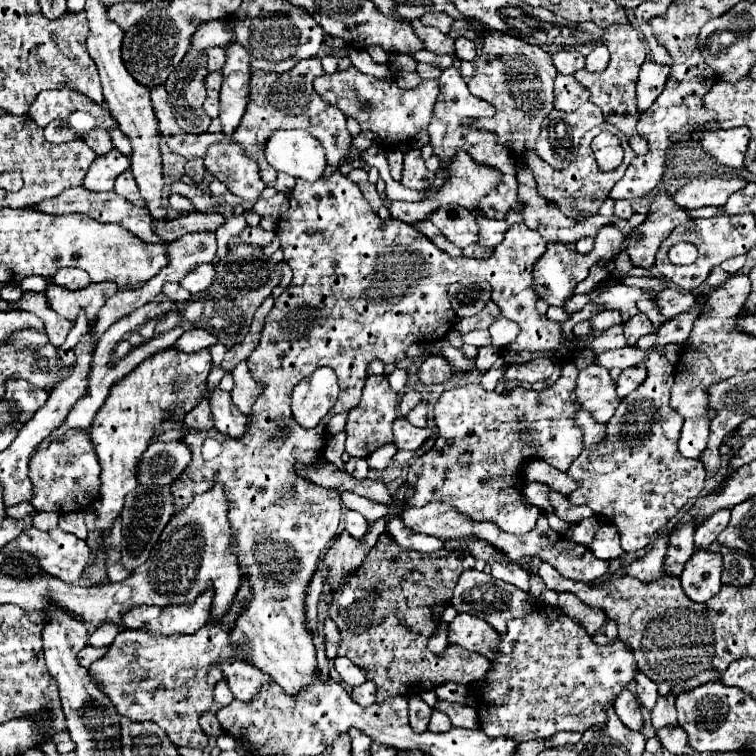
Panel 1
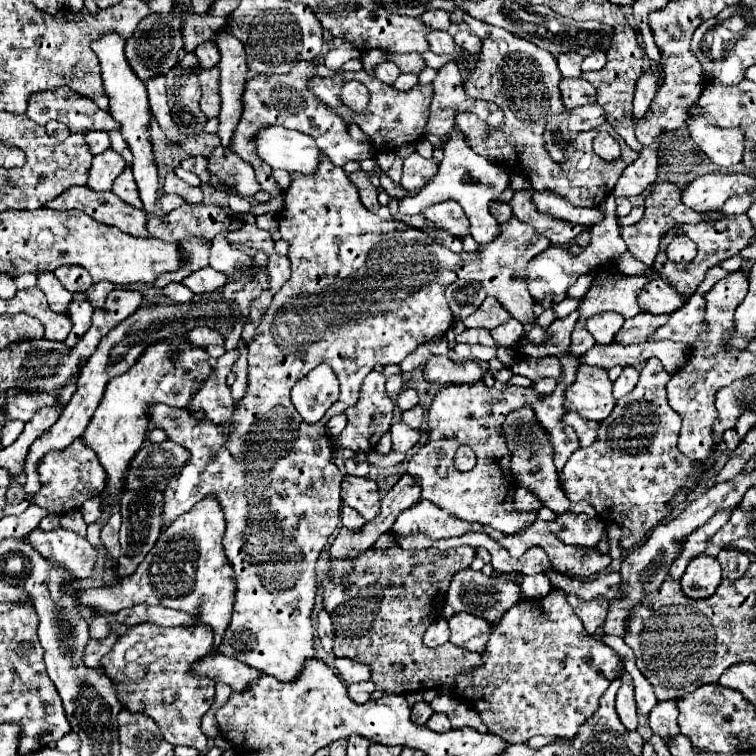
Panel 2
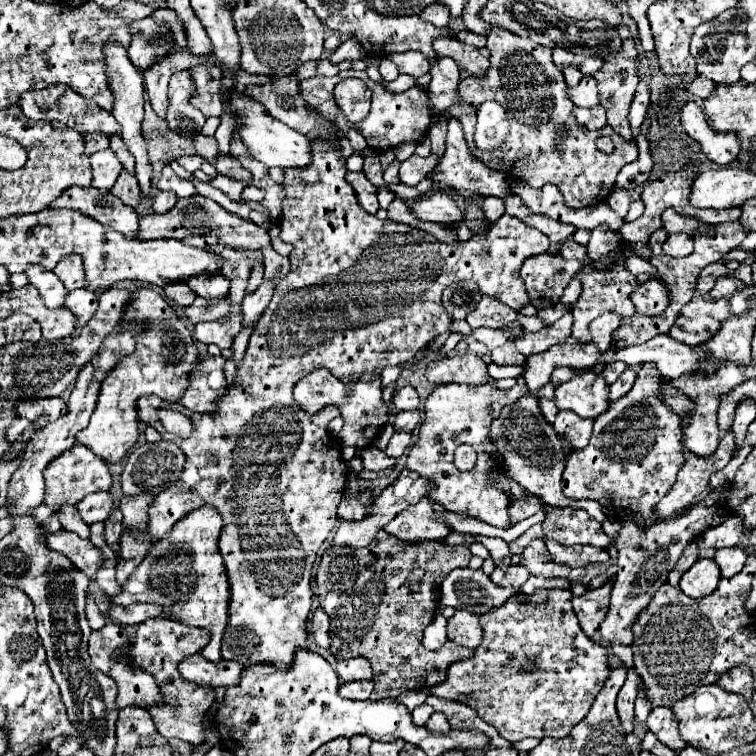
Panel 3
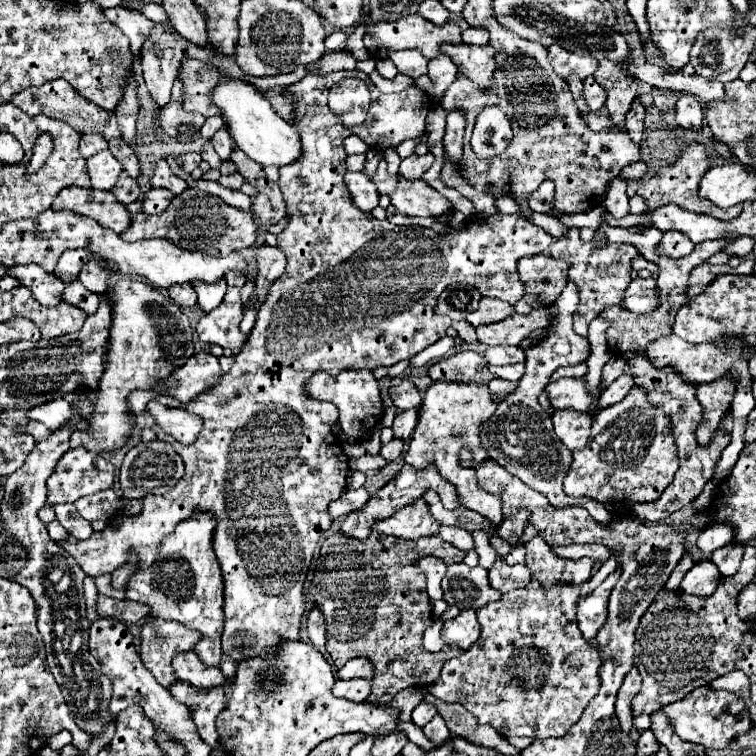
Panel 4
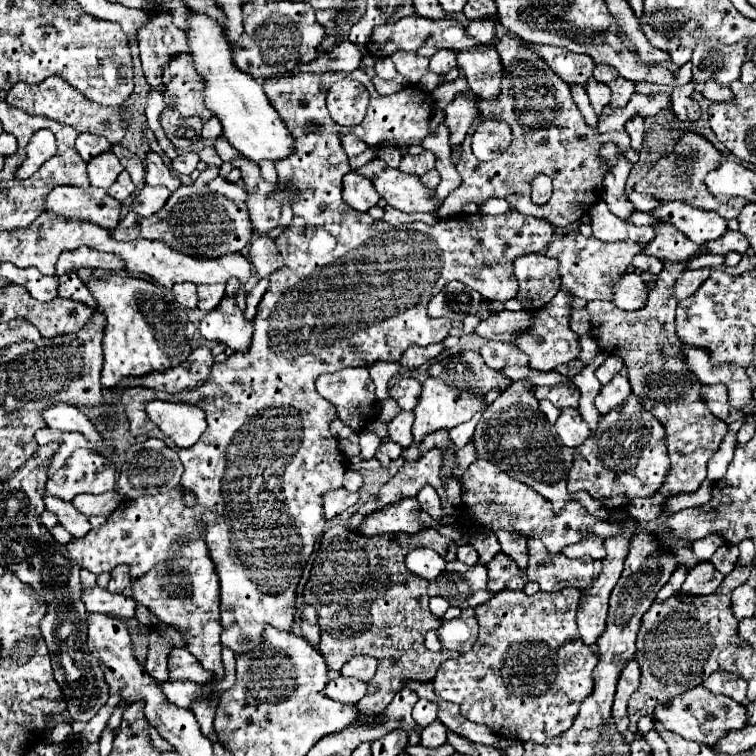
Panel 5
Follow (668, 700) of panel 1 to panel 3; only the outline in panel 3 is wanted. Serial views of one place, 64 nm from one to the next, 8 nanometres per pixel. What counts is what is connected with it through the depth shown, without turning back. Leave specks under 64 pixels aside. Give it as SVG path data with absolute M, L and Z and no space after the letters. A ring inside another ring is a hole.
M656 706L652 708L648 720L646 720L650 732L668 748L674 752L680 752L684 748L684 742L678 734L678 720L674 718L674 712L668 706Z

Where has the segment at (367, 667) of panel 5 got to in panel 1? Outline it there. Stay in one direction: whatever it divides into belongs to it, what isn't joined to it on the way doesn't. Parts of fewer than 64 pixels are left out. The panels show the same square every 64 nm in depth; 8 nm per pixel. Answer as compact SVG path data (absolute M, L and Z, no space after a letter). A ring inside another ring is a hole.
M336 658L334 660L334 668L336 668L336 672L340 674L340 678L342 678L342 682L346 682L348 686L358 686L358 684L362 684L362 682L366 682L366 672L364 670L360 670L358 666L354 666L354 662L350 662L348 658Z

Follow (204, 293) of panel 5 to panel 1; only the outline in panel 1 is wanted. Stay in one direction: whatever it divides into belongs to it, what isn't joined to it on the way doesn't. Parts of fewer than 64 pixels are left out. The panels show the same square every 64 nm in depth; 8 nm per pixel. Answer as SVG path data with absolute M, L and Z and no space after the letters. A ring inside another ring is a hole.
M202 264L202 266L194 266L194 270L190 270L190 274L186 274L186 278L182 278L182 286L188 290L188 292L202 292L206 290L214 280L214 268L212 264Z

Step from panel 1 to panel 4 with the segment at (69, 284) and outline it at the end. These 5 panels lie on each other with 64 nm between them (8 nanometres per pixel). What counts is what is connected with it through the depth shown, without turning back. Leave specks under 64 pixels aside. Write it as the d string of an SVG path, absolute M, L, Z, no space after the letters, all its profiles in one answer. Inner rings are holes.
M68 250L60 256L58 264L56 264L56 270L54 274L62 280L62 282L68 282L68 280L74 280L78 277L80 268L86 264L86 260L90 258L90 254L82 252L82 250Z

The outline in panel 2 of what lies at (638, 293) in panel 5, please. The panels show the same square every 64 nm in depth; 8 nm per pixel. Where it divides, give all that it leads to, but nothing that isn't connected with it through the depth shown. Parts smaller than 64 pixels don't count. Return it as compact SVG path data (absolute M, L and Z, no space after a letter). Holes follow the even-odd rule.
M662 278L648 282L640 296L638 296L638 304L644 312L650 314L672 314L674 310L682 308L688 302L688 298L680 296L668 282L664 282Z

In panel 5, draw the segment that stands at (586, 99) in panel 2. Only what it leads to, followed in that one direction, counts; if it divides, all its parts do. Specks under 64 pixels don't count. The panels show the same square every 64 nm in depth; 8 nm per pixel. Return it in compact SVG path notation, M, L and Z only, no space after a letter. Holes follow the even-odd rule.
M588 80L586 82L586 94L588 94L588 98L590 98L590 104L592 104L592 108L594 108L594 112L596 114L600 114L602 112L602 108L610 102L610 96L612 96L612 92L610 92L610 88L606 88L602 82L598 82L598 80Z

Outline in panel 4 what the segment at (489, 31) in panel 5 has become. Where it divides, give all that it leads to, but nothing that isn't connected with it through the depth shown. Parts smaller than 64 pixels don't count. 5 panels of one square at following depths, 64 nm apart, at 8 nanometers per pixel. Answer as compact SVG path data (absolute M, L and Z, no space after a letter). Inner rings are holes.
M466 28L466 30L462 30L462 42L464 44L474 44L474 46L484 46L484 44L488 44L488 30Z

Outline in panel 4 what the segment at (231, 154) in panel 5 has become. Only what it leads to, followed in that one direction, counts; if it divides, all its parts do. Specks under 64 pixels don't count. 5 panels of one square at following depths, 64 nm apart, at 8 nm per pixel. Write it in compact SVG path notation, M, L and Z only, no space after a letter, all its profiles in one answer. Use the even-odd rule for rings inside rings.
M226 124L214 134L212 144L214 144L214 148L216 148L216 152L218 152L220 158L230 158L230 152L232 152L232 144L234 144L234 140L228 136L228 132L226 132Z

